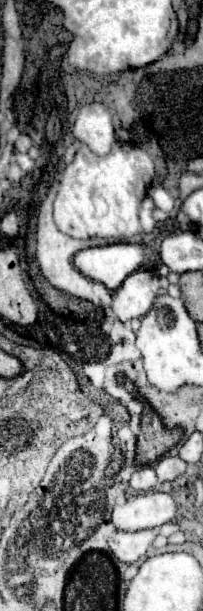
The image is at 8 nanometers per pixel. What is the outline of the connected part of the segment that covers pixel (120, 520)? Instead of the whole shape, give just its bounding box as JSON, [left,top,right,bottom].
[112,492,176,532]

